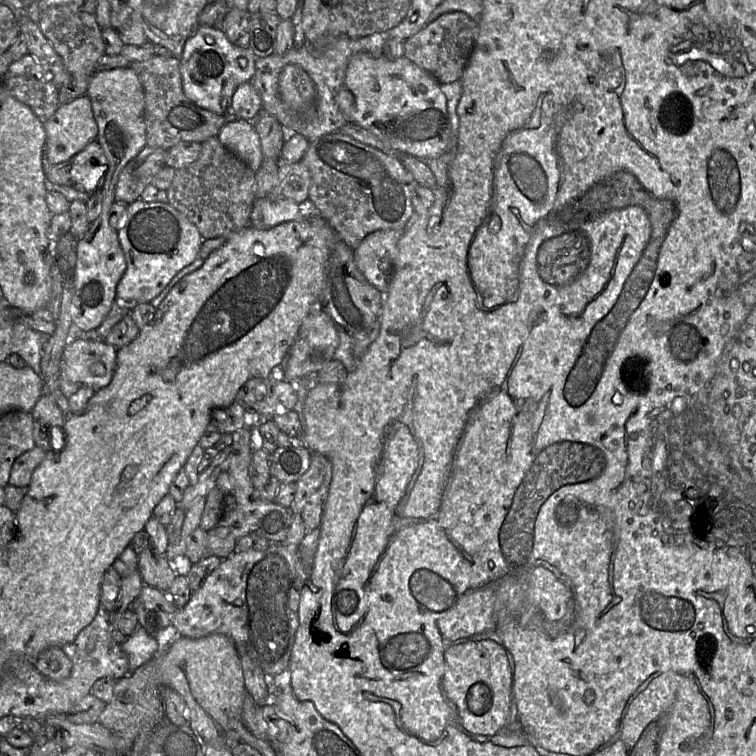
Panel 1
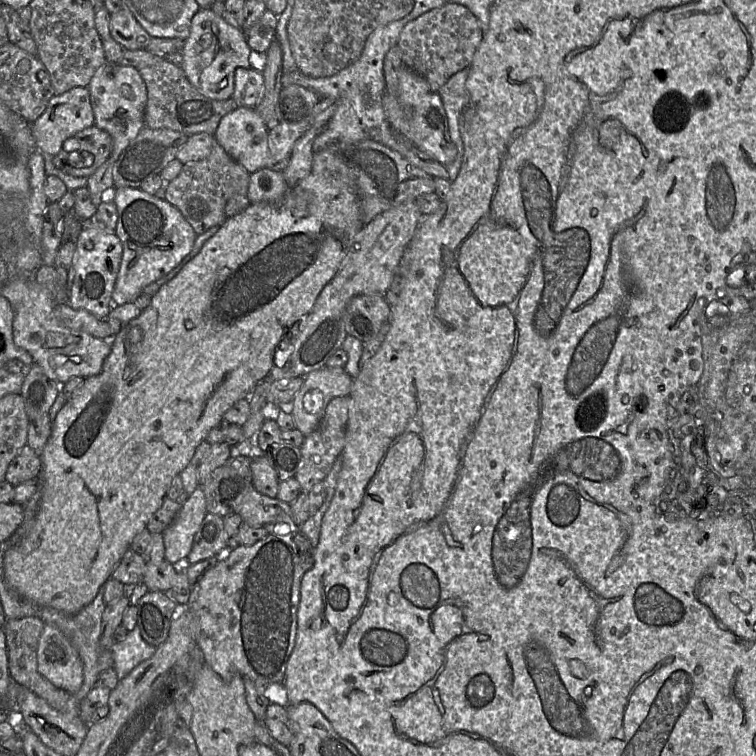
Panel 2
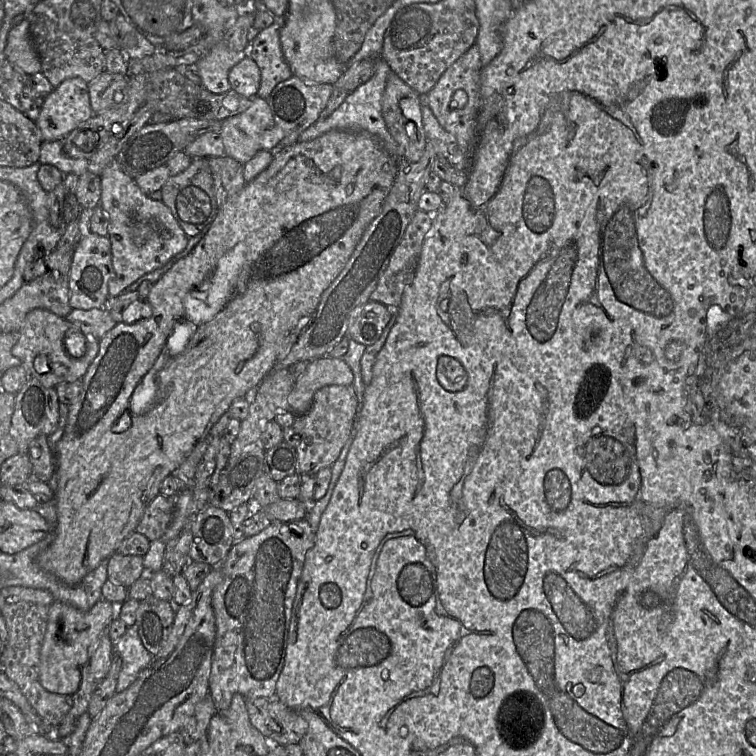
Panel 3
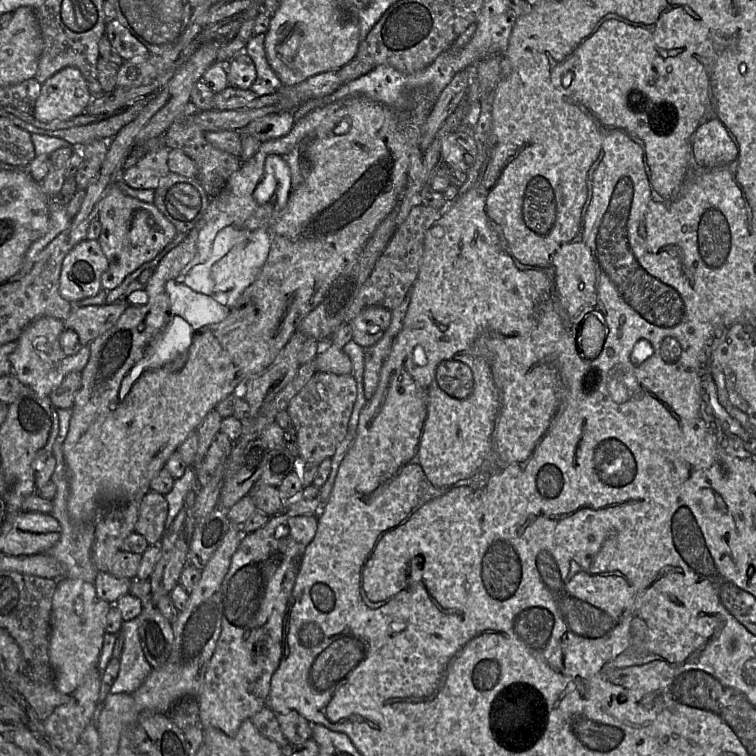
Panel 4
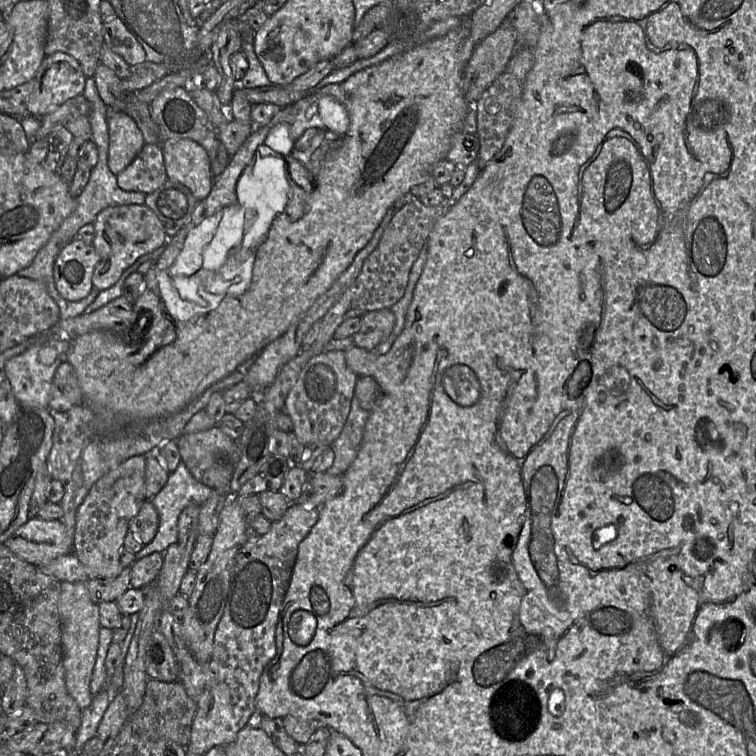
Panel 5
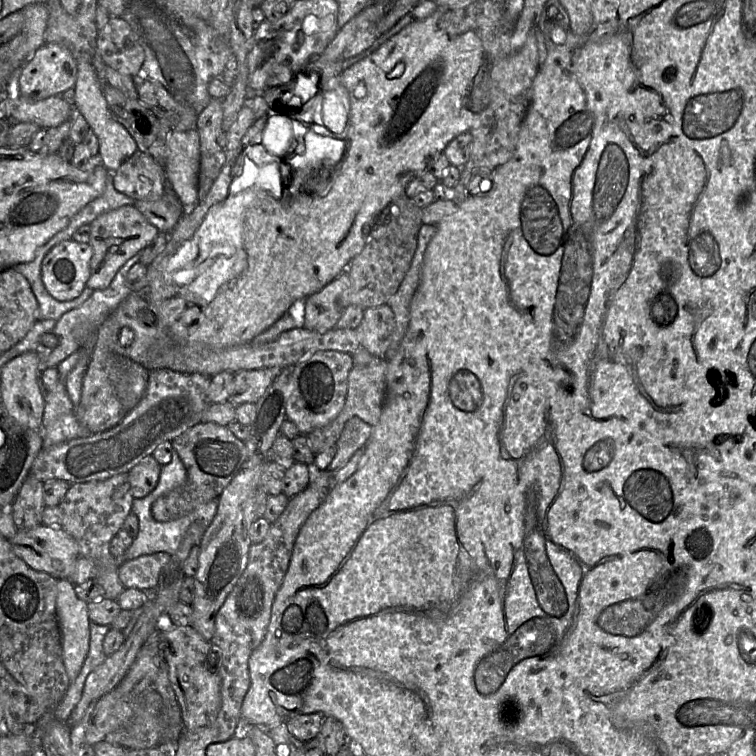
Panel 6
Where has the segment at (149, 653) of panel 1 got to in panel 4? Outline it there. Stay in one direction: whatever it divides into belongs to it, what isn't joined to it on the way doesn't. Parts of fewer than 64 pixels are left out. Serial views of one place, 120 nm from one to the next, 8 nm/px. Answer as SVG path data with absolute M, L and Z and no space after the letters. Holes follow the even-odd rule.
M138 618L123 621L120 632L124 636L124 645L119 658L119 672L110 688L111 694L137 690L152 671L141 647Z

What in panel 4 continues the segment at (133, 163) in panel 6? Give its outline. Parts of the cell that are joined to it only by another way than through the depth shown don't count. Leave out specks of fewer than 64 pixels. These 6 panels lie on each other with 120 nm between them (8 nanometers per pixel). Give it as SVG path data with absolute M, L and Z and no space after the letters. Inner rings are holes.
M163 146L156 151L146 153L136 164L122 172L122 181L133 189L155 190L158 188L163 179L170 173L167 164L169 149L172 148Z

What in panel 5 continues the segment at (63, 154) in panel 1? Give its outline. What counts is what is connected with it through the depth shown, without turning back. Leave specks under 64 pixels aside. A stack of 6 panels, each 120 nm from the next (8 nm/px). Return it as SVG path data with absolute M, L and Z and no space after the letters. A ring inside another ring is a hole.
M62 52L46 56L32 81L27 115L35 118L41 118L65 101L82 95L86 85L80 63Z

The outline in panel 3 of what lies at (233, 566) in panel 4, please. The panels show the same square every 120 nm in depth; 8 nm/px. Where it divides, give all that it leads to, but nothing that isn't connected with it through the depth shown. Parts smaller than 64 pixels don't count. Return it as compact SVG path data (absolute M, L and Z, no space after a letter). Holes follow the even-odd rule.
M307 520L271 522L260 533L233 544L221 563L222 581L212 594L215 616L215 640L208 678L209 696L219 712L227 710L235 693L245 698L273 699L276 682L283 669L289 624L298 581L307 552L315 544L316 532Z

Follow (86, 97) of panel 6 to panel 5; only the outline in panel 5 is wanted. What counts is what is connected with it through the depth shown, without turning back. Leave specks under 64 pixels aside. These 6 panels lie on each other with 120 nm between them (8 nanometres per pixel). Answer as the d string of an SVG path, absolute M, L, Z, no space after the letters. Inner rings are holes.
M107 110L109 134L108 167L114 175L122 172L145 145L135 121L123 112Z

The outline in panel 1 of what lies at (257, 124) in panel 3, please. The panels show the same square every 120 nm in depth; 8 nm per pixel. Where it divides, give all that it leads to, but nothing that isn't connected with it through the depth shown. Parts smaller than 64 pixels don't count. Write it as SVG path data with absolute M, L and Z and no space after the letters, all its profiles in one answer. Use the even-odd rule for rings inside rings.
M236 118L226 122L217 134L219 141L242 159L254 172L258 172L263 162L260 137L254 123Z

